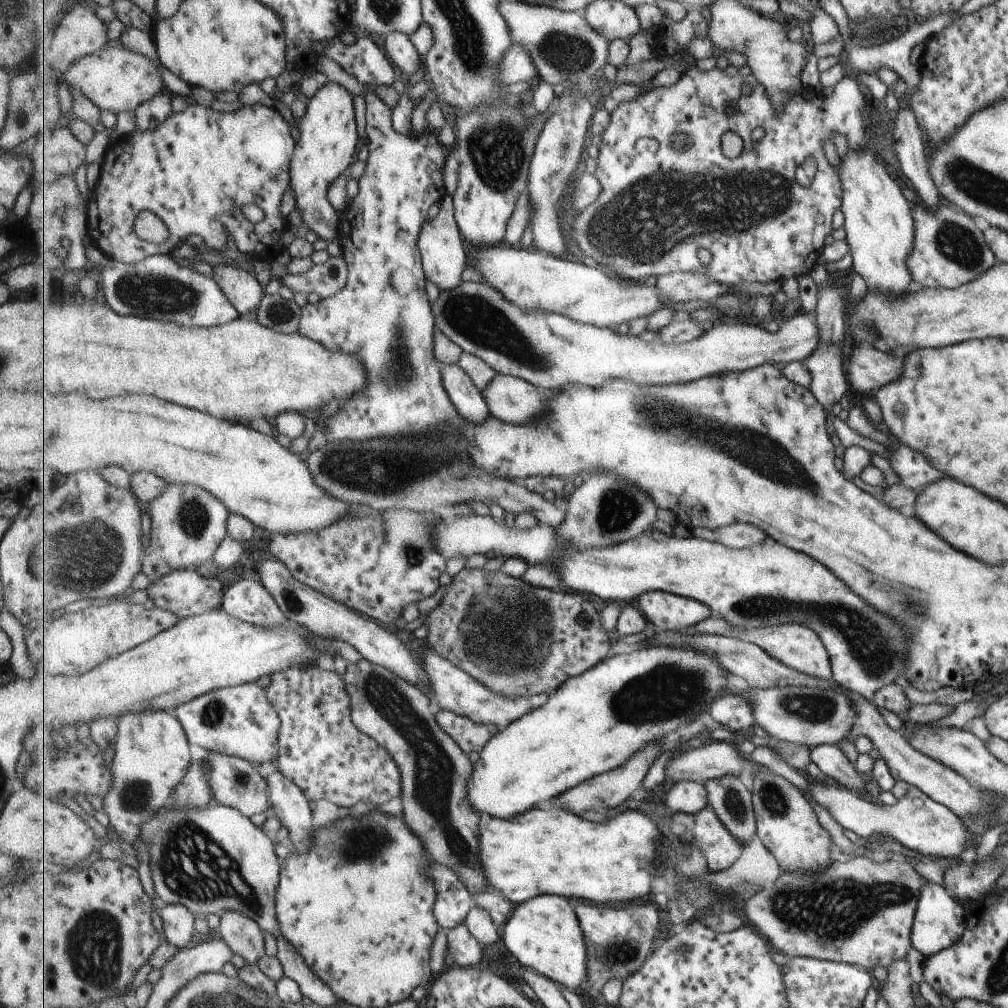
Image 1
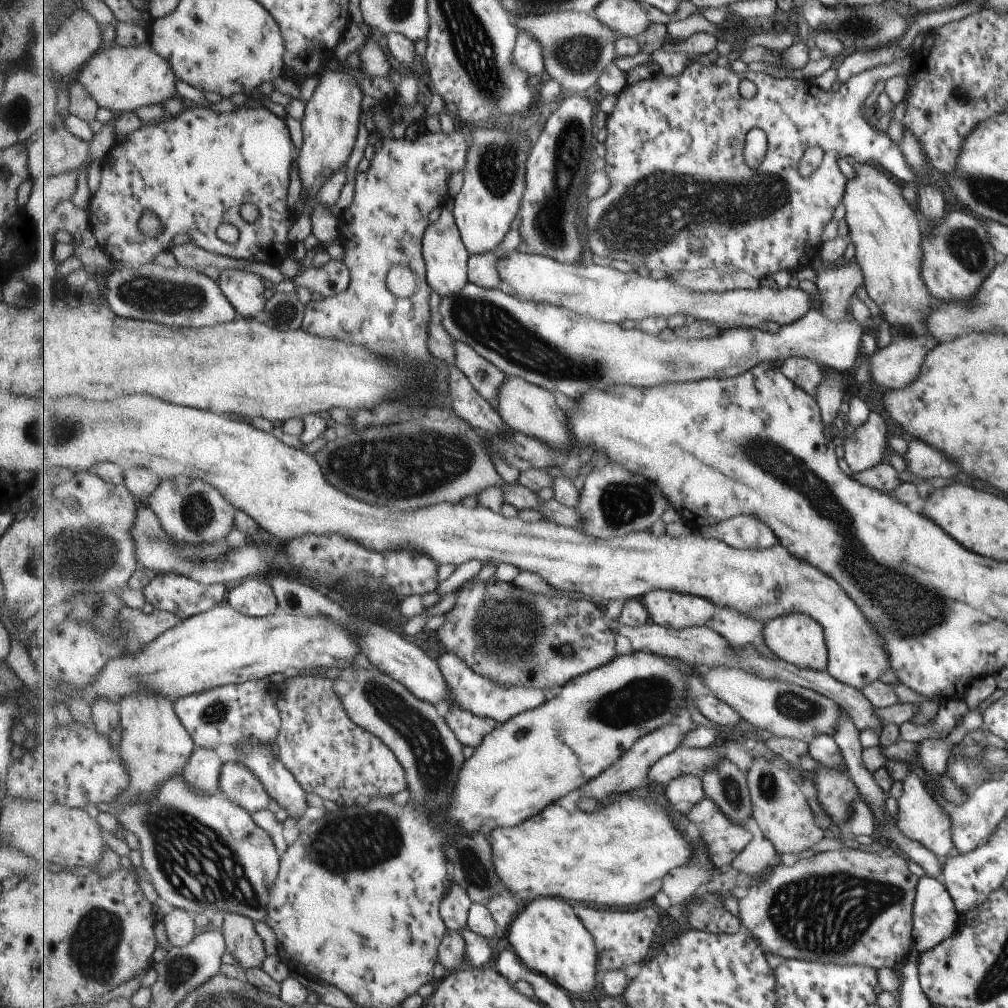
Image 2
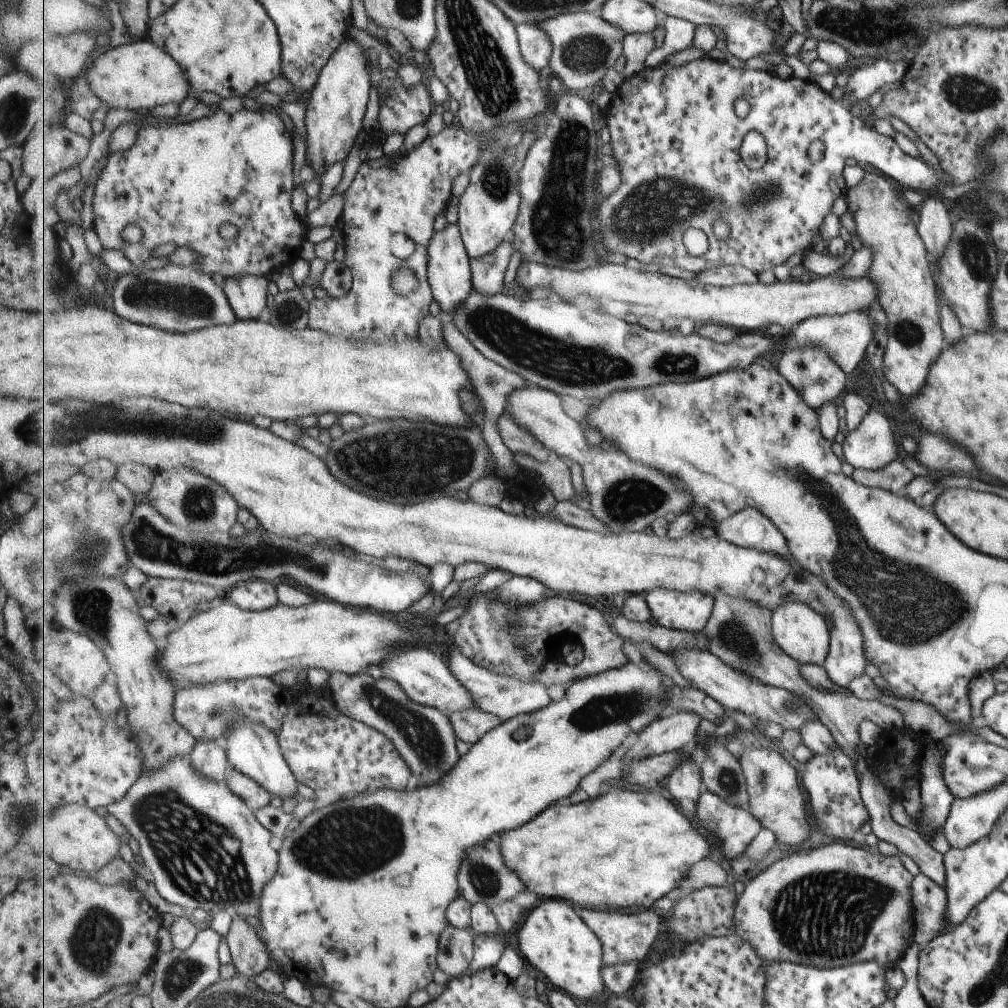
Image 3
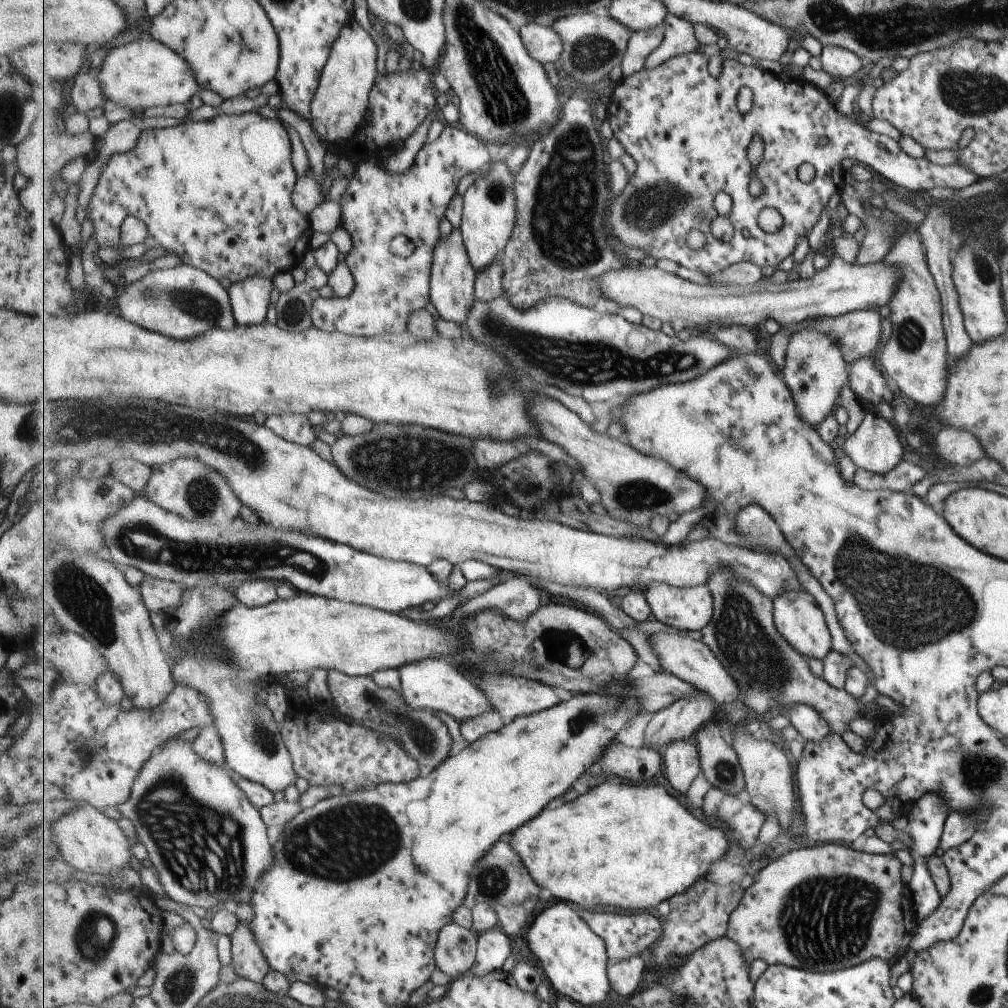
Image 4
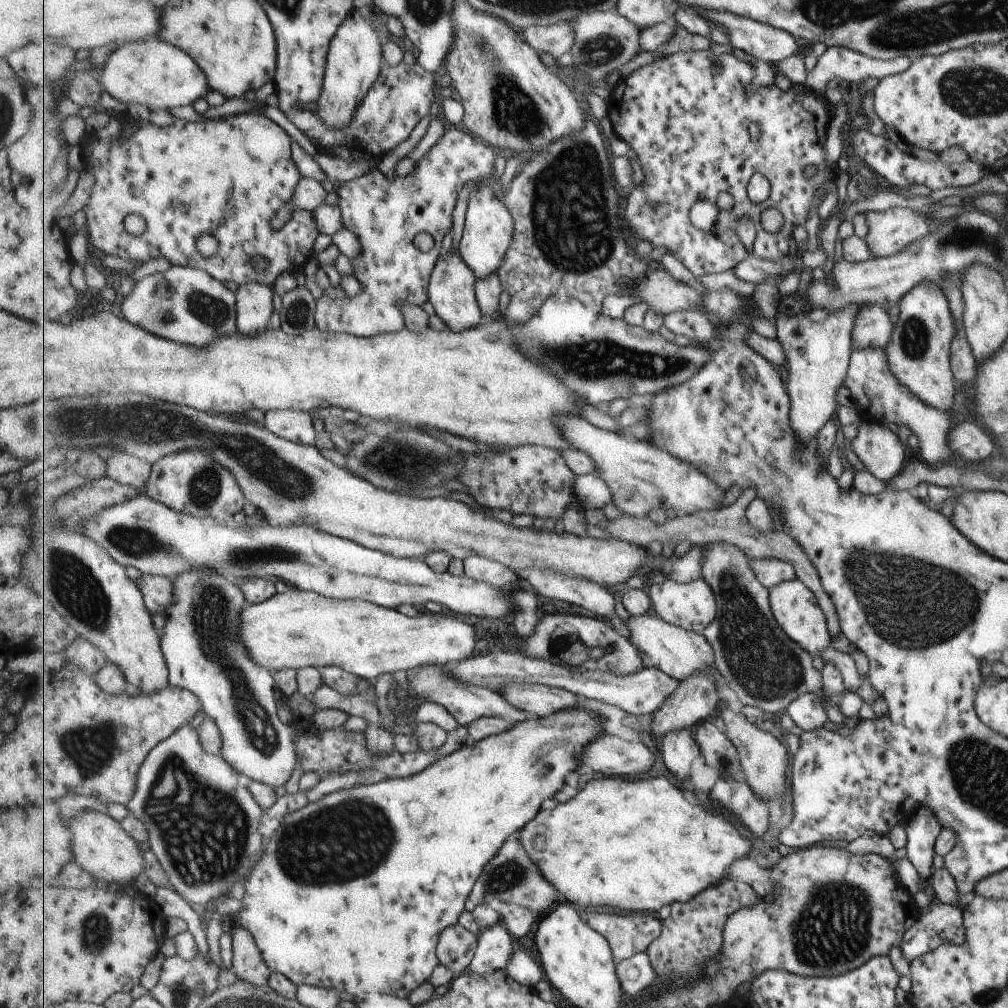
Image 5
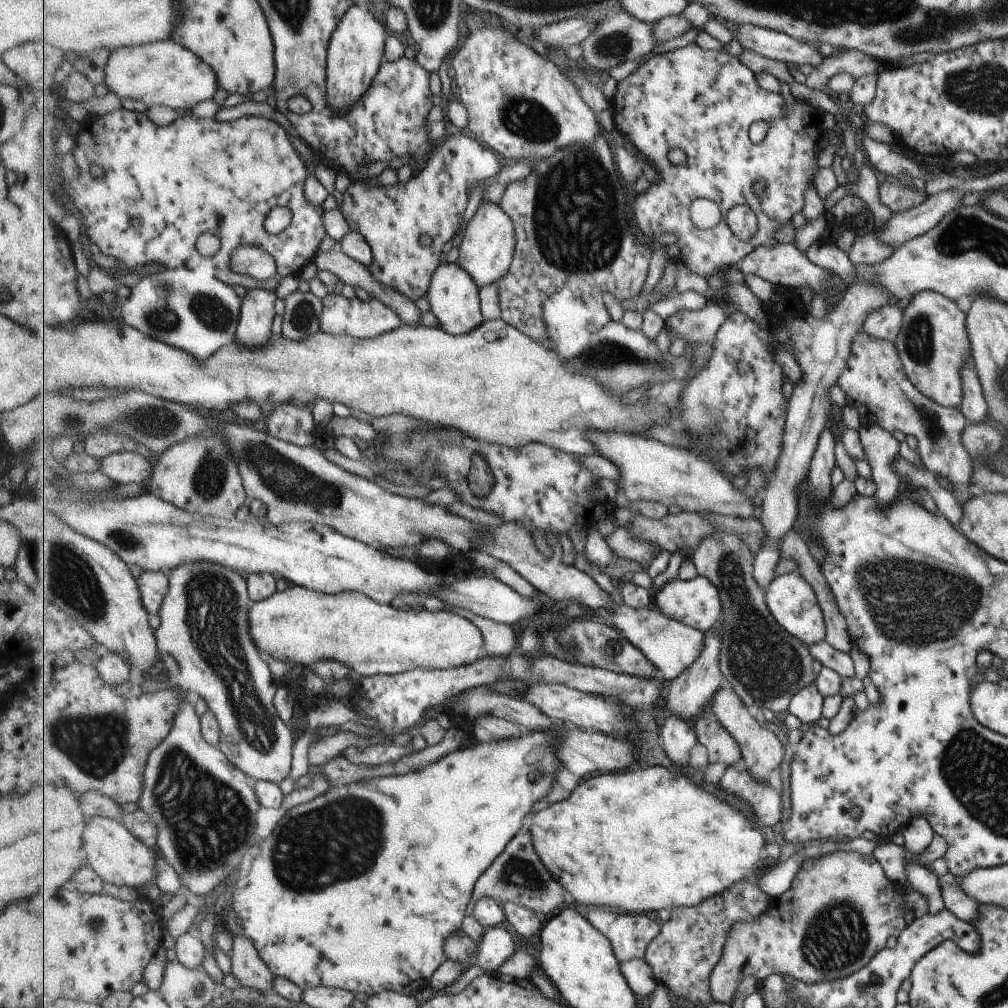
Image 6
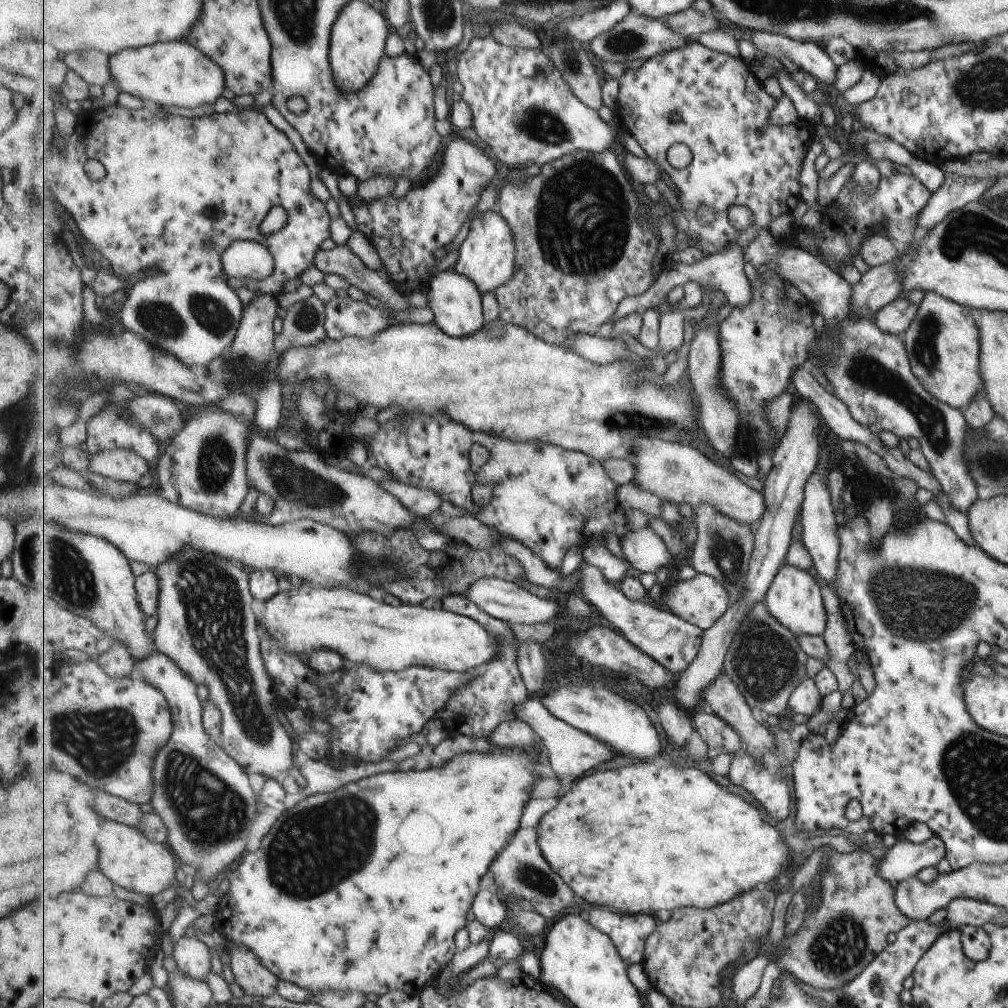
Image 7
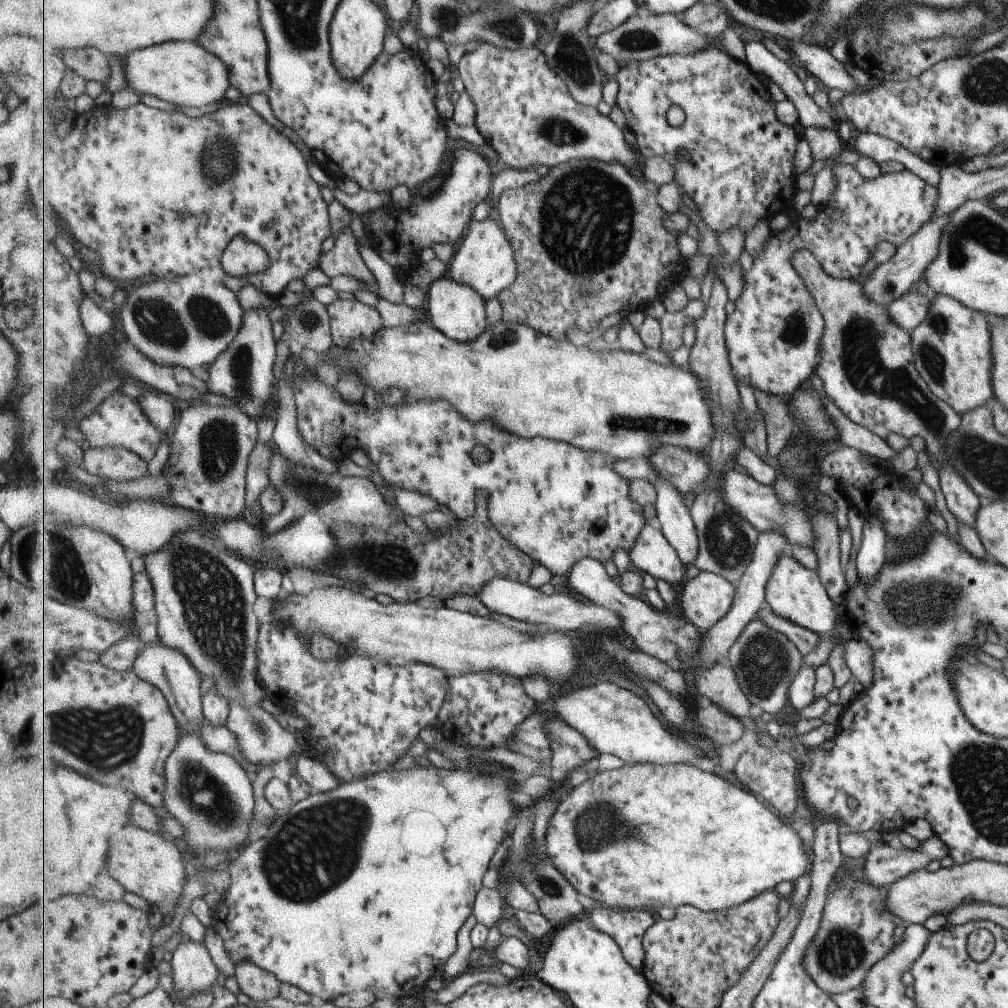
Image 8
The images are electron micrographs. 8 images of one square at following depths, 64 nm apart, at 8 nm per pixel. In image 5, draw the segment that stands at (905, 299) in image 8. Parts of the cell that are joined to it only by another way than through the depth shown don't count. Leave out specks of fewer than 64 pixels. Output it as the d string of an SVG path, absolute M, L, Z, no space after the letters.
M878 305L859 308L851 332L851 352L874 347L884 349L891 339L894 325L890 316Z

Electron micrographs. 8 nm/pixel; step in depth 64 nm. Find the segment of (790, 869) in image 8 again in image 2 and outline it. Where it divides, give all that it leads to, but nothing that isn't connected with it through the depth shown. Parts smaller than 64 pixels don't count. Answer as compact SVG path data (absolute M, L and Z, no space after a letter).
M629 795L620 797L614 806L598 806L594 814L580 810L569 812L554 803L525 823L489 832L495 870L501 882L524 903L542 897L562 897L612 908L645 906L662 890L662 880L669 875L668 872L694 862L692 856L696 856L694 846L688 842L688 835L678 832L666 807L660 804L652 806L648 800L630 798Z

